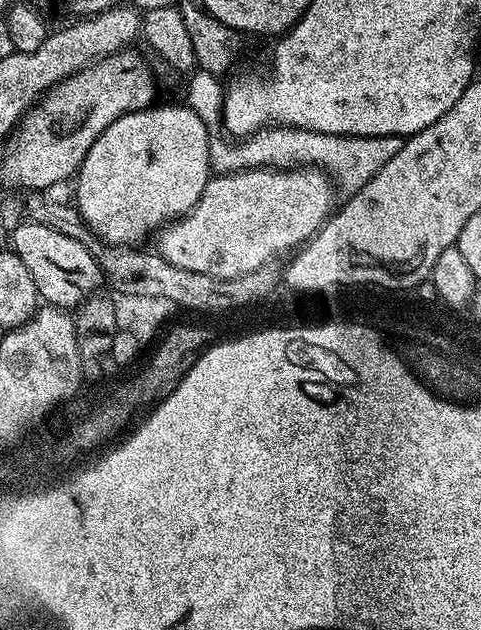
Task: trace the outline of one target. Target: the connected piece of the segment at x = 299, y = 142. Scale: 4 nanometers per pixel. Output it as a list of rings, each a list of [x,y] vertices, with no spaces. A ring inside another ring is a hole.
[[[287,126],[264,127],[237,142],[226,140],[217,137],[210,145],[211,167],[216,174],[250,168],[320,168],[345,197],[359,191],[385,163],[397,155],[404,142],[404,138],[397,136],[339,136]]]

